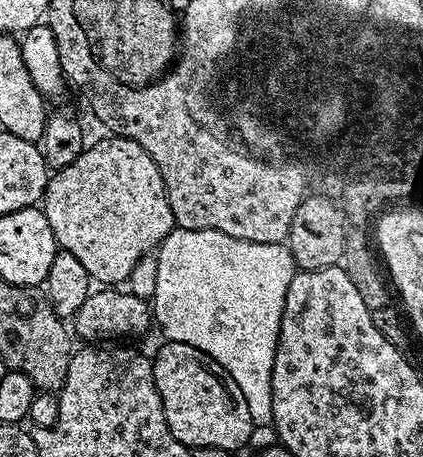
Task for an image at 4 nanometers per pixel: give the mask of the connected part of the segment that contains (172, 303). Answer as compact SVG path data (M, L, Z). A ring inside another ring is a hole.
M174 229L161 242L155 264L158 277L151 290L151 312L166 340L186 343L219 361L243 389L254 425L272 424L271 373L279 325L287 285L298 272L289 246L243 241L218 231Z

